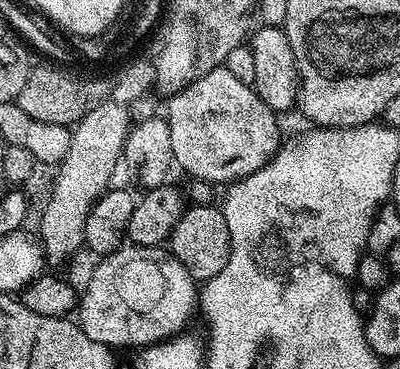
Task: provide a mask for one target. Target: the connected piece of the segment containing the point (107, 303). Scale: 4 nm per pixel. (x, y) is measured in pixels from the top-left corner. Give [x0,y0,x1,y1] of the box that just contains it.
[76,243,200,350]

